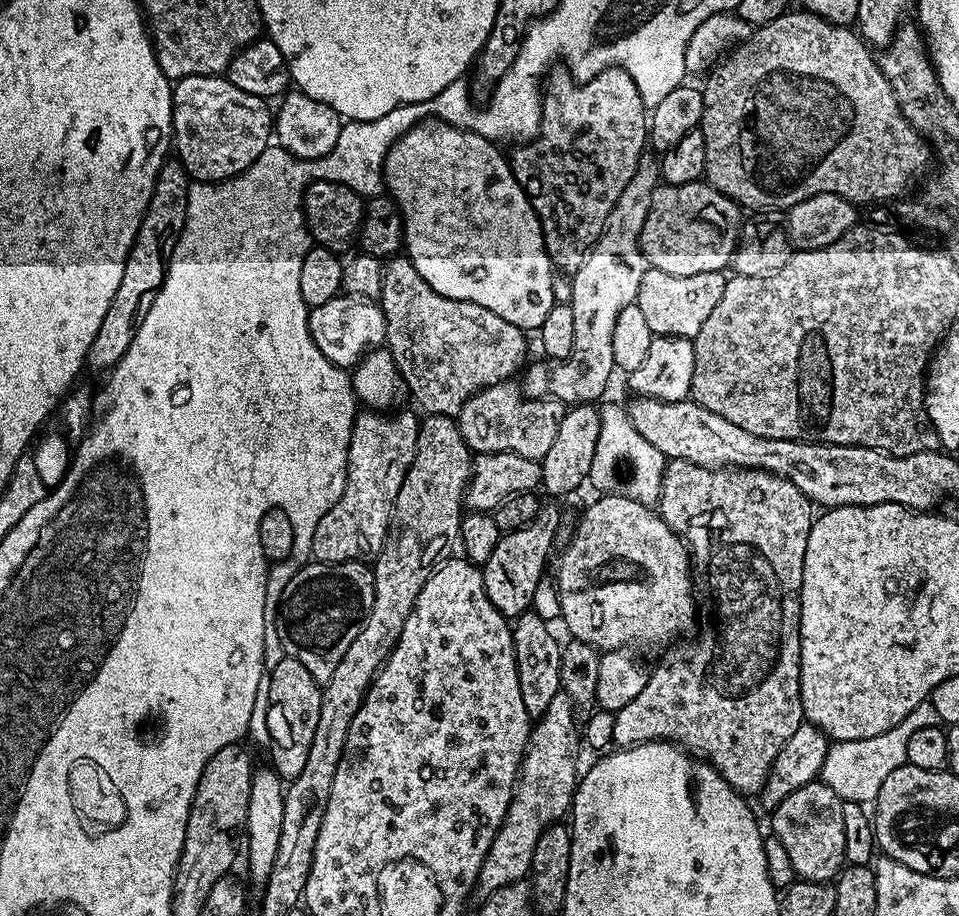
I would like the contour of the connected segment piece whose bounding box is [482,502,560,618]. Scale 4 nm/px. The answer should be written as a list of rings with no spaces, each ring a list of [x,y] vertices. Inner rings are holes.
[[[541,503],[538,514],[526,526],[522,526],[513,532],[503,533],[498,546],[494,546],[494,554],[490,554],[488,561],[482,565],[486,594],[490,598],[490,602],[494,602],[494,606],[503,616],[515,618],[531,609],[534,590],[538,590],[541,580],[545,579],[544,567],[548,564],[548,555],[552,552],[552,543],[555,542],[556,531],[560,528],[560,508],[556,504],[559,503]]]

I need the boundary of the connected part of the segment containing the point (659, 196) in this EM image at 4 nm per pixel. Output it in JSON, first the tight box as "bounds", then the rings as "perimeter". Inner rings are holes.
{"bounds":[640,182,742,274],"perimeter":[[[707,182],[695,184],[664,184],[657,187],[650,202],[650,214],[642,226],[640,248],[651,267],[666,270],[666,274],[702,274],[703,272],[724,272],[732,263],[736,244],[740,240],[742,223],[741,205],[722,194]]]}

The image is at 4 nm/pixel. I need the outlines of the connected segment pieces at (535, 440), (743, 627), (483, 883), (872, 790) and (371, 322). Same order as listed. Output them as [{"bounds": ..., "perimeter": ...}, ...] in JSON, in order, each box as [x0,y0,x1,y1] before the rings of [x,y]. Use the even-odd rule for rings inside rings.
[{"bounds":[460,379,566,461],"perimeter":[[[511,379],[502,380],[473,394],[460,411],[460,433],[473,453],[509,452],[541,461],[554,443],[554,434],[558,434],[566,405],[561,400],[530,400],[524,395],[521,385],[514,383]]]},{"bounds":[612,460,814,797],"perimeter":[[[668,460],[662,478],[658,515],[688,546],[694,569],[694,588],[702,601],[703,616],[705,612],[704,624],[708,628],[701,630],[700,637],[693,644],[671,647],[668,650],[670,652],[661,658],[656,669],[651,669],[646,686],[642,686],[641,692],[627,706],[622,706],[622,710],[615,712],[612,743],[620,748],[630,748],[633,744],[645,744],[651,740],[666,740],[678,744],[691,755],[711,764],[722,779],[741,796],[759,797],[772,769],[774,758],[778,758],[778,750],[782,750],[782,746],[790,742],[794,730],[798,730],[798,726],[805,723],[800,693],[800,591],[806,542],[810,538],[814,519],[814,505],[806,498],[806,494],[802,494],[802,490],[798,490],[798,486],[794,486],[794,482],[775,476],[772,472],[764,472],[760,468],[704,468],[701,464],[686,460]]]},{"bounds":[475,691,578,898],"perimeter":[[[561,691],[533,723],[506,818],[482,862],[480,877],[476,880],[475,891],[481,892],[481,897],[486,898],[507,884],[521,883],[531,873],[534,846],[538,838],[542,838],[542,830],[569,815],[578,783],[575,760],[578,736],[572,733],[578,728],[575,718],[570,698]]]},{"bounds":[818,702,941,806],"perimeter":[[[930,702],[919,704],[898,726],[886,730],[886,734],[874,734],[874,738],[858,738],[857,740],[838,740],[829,743],[826,762],[822,762],[822,770],[818,777],[819,783],[830,786],[838,794],[840,800],[858,802],[865,806],[875,805],[878,790],[882,790],[882,782],[894,774],[903,764],[908,763],[906,746],[910,737],[917,730],[926,726],[937,726],[941,723],[938,710]]]},{"bounds":[308,294,386,370],"perimeter":[[[341,294],[330,298],[330,302],[322,302],[322,306],[314,306],[308,314],[308,326],[314,346],[318,346],[334,366],[345,370],[354,368],[369,349],[385,343],[386,322],[379,303],[363,300],[361,296]]]}]

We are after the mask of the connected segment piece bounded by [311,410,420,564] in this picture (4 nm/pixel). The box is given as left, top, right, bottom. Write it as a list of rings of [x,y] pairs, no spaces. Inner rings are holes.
[[[364,410],[357,415],[348,443],[348,473],[344,489],[338,502],[334,502],[334,506],[322,514],[318,530],[314,530],[313,561],[322,564],[363,561],[384,544],[392,507],[416,453],[420,420],[417,413],[412,412],[384,416],[388,414],[380,410]]]

